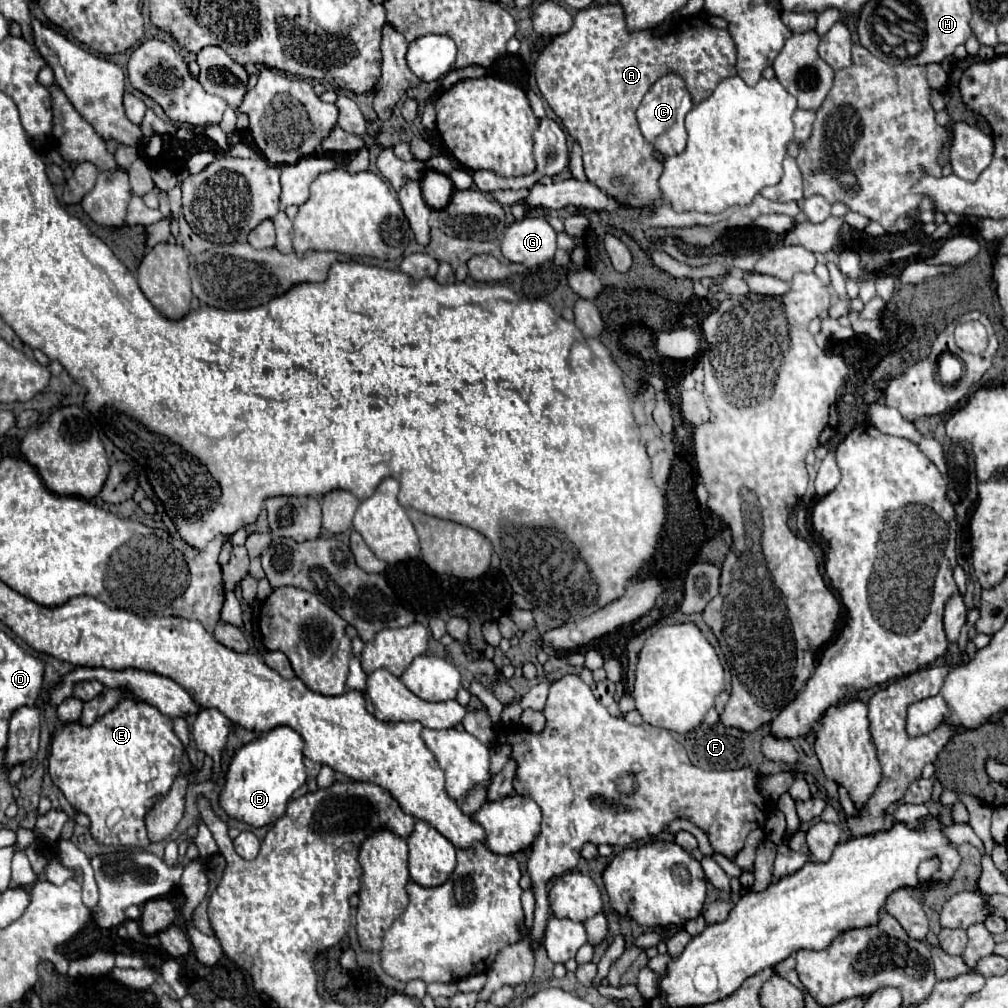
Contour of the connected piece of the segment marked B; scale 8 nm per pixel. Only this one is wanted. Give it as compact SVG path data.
M275 727L259 739L243 745L233 755L225 775L223 791L219 793L221 809L251 827L265 827L283 817L291 795L305 783L303 739L291 727Z

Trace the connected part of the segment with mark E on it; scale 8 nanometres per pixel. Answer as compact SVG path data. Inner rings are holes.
M133 697L121 699L121 703L97 719L93 725L85 727L79 721L65 723L53 735L49 773L53 783L63 791L67 801L91 819L91 835L99 845L113 847L141 847L145 849L151 841L145 831L143 817L157 795L169 791L173 779L179 775L179 763L183 757L183 743L173 731L173 723L167 715L159 713L157 707L137 701Z

